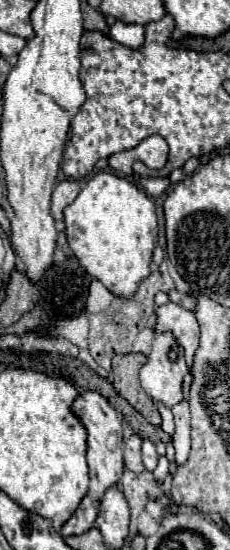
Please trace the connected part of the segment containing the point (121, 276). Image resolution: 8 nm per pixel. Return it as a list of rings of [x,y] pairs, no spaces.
[[[97,173],[87,181],[77,199],[63,209],[63,219],[69,247],[73,255],[79,259],[81,267],[91,277],[99,279],[113,295],[117,297],[135,295],[137,285],[149,275],[149,263],[157,241],[157,215],[155,205],[149,201],[149,197],[125,177],[117,177],[113,173]]]

